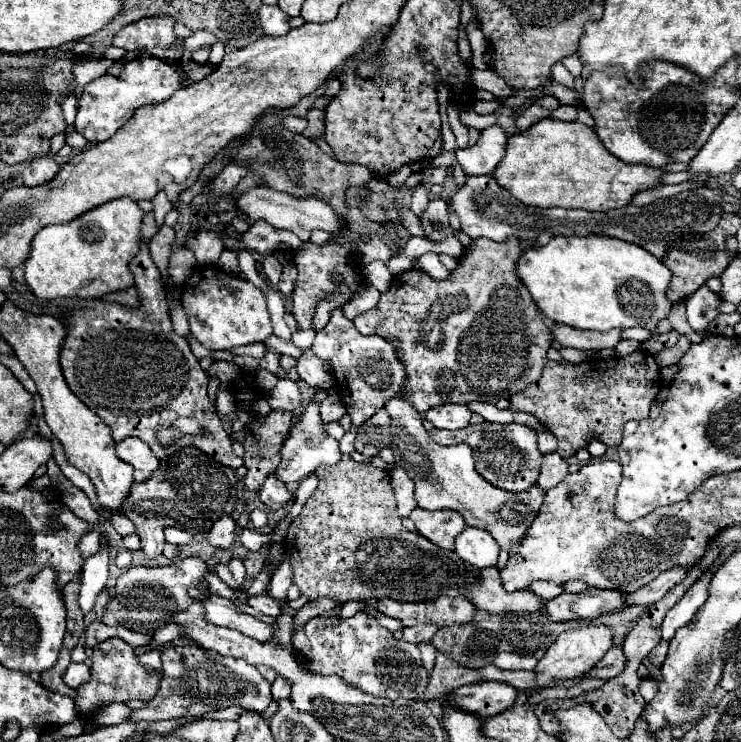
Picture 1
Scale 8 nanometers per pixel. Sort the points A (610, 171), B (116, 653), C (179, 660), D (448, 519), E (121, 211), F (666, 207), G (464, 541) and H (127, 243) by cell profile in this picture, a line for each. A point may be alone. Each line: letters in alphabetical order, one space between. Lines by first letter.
A
B
C
D
E H
F
G

